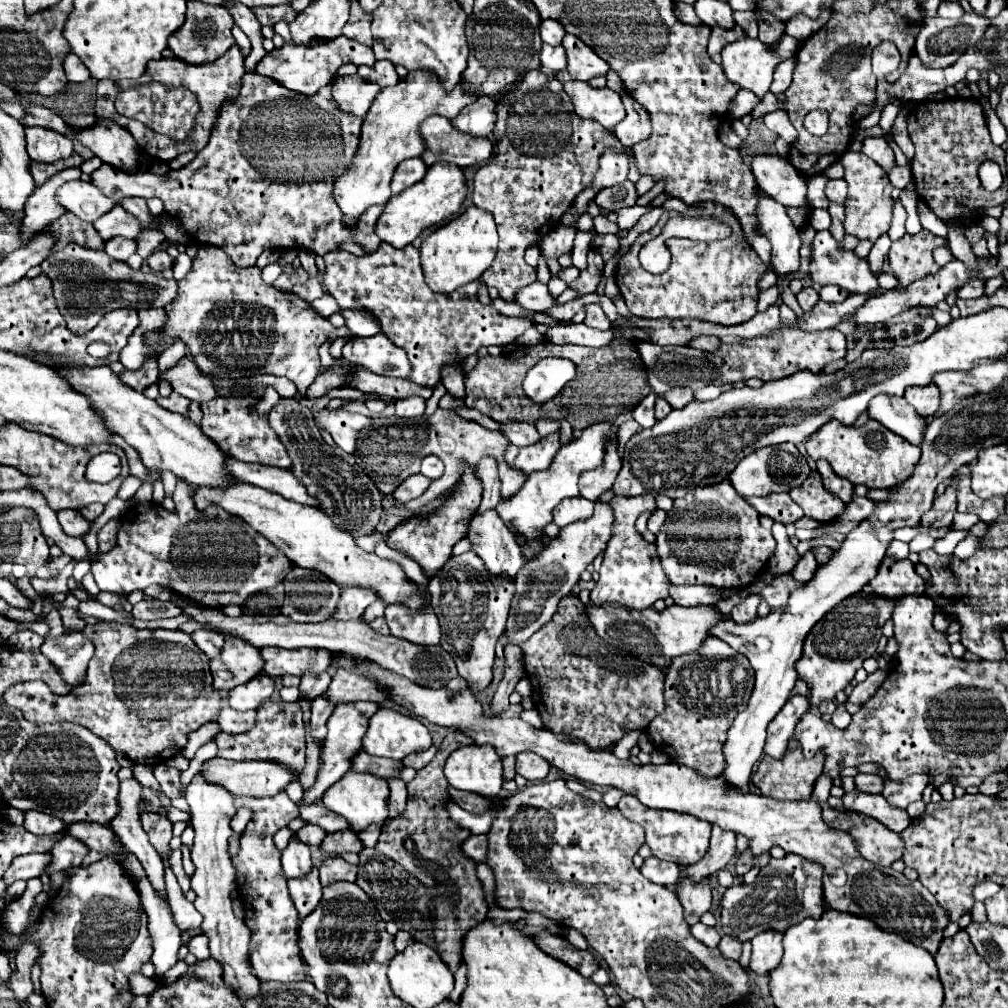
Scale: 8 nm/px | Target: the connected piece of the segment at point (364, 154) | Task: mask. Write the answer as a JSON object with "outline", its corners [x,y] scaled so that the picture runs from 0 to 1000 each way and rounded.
{"outline":[[[406,71],[402,79],[406,81],[396,81],[390,87],[380,87],[374,93],[358,125],[356,149],[342,173],[332,179],[332,200],[336,202],[340,218],[346,224],[350,224],[366,204],[382,202],[388,196],[386,183],[396,161],[404,159],[406,155],[420,155],[422,139],[416,131],[418,121],[430,113],[451,117],[459,105],[467,103],[475,95],[471,91],[461,91],[457,81],[453,83],[453,87],[449,87],[449,91],[441,91],[441,87],[438,87],[438,83],[434,83],[434,79],[426,75],[426,71]]]}

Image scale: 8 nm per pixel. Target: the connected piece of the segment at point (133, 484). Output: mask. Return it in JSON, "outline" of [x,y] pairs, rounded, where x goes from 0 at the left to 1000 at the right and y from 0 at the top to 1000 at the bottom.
{"outline":[[[128,471],[121,479],[117,487],[116,493],[121,496],[127,497],[132,494],[140,481],[141,478],[137,474]]]}

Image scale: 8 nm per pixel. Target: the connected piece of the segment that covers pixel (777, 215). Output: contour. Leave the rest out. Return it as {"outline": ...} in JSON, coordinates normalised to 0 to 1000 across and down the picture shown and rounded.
{"outline":[[[755,192],[751,200],[751,230],[767,242],[767,266],[773,276],[785,274],[793,266],[793,228],[781,214],[781,206],[771,202],[763,192]]]}

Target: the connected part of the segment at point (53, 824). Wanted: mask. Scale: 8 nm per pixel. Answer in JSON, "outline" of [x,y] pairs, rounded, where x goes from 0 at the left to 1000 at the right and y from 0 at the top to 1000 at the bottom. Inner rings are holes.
{"outline":[[[25,806],[25,815],[23,819],[33,825],[33,827],[57,827],[64,821],[64,817],[61,813],[57,813],[57,810],[45,808],[45,806]]]}

